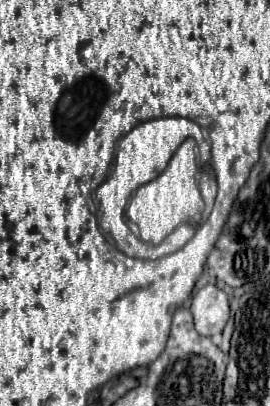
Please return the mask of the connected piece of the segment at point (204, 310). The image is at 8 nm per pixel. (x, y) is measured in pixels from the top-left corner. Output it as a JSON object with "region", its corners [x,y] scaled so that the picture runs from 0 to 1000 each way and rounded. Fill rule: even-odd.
{"region":[[[759,702],[737,712],[707,746],[707,771],[722,786],[722,810],[752,830],[789,830],[826,815],[848,786],[848,732],[796,702]]]}

